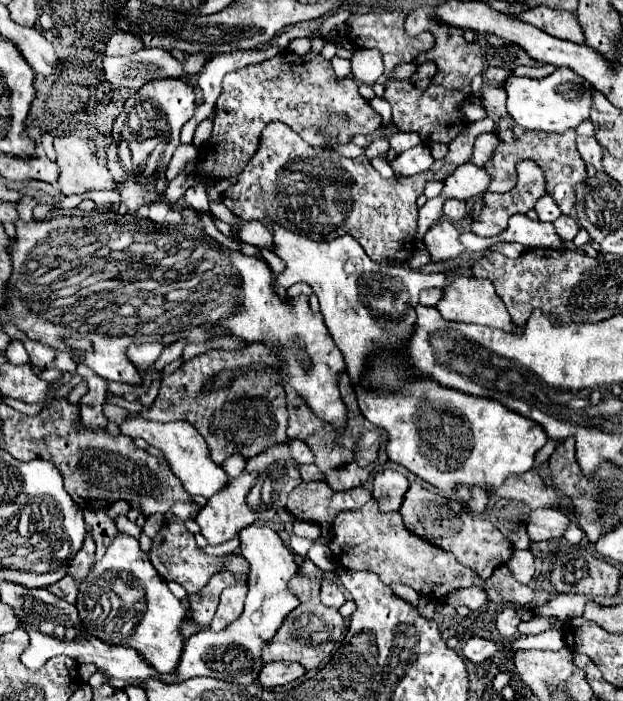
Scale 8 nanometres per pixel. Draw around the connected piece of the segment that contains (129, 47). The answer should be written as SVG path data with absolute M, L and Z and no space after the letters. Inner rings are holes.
M116 32L116 40L112 42L112 38L106 42L104 54L106 56L124 56L124 54L132 54L136 50L142 50L144 44L132 36L132 34L124 34L124 32Z

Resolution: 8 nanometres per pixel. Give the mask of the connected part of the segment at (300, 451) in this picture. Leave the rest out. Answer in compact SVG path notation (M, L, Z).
M290 440L288 448L290 448L292 458L294 458L298 464L312 464L312 462L314 462L314 456L312 456L310 448L304 446L302 440Z

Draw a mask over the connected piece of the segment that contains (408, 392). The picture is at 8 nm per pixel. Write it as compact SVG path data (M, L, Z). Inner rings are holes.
M414 380L402 394L382 394L368 392L356 386L356 396L362 414L378 428L384 428L388 434L386 454L392 462L402 464L412 474L432 484L438 490L454 494L458 486L480 486L486 492L502 486L508 476L524 474L534 464L534 454L546 444L544 430L520 414L510 412L506 406L490 398L472 398L456 390L448 390L430 380Z

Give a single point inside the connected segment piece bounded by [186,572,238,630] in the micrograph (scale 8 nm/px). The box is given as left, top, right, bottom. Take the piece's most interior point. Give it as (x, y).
(203, 605)

